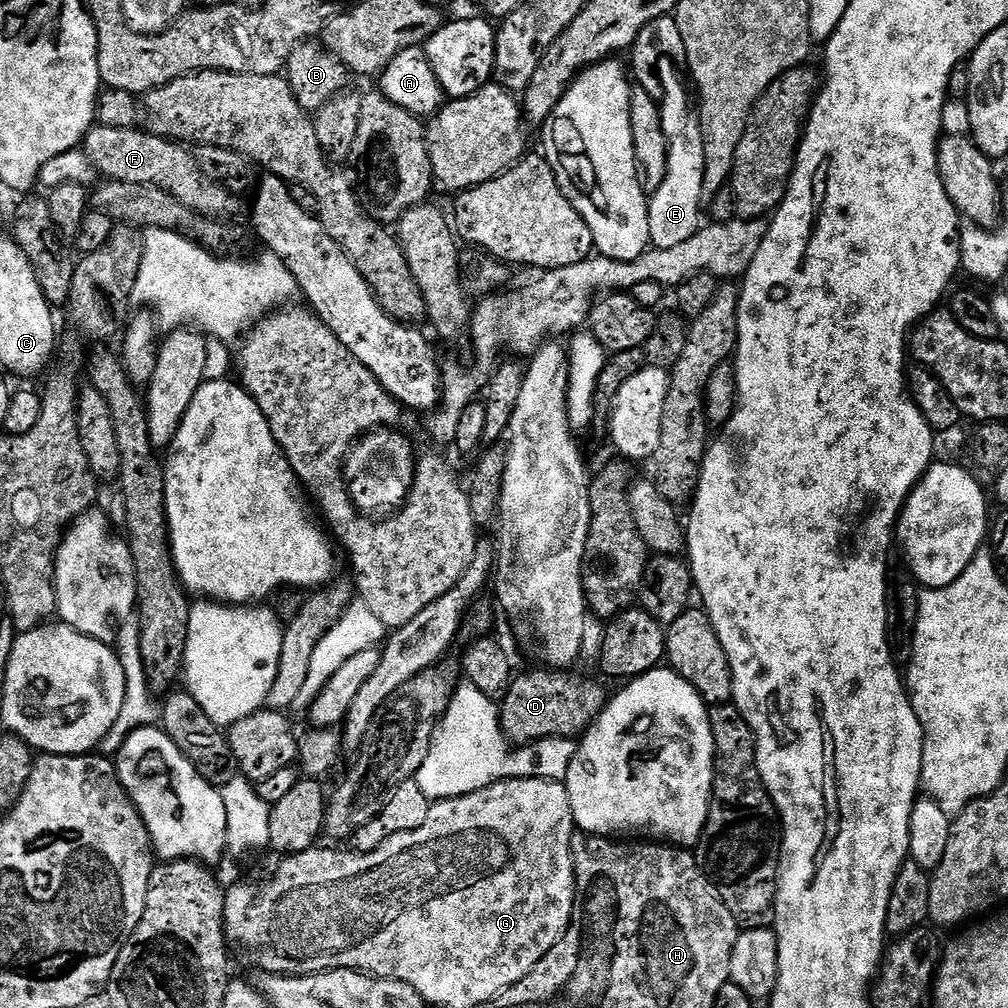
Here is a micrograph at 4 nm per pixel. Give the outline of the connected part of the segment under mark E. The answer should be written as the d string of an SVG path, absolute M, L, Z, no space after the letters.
M667 58L660 63L660 85L664 94L659 105L662 130L666 134L668 143L668 161L666 162L666 178L662 178L662 186L658 186L658 190L651 193L648 202L651 247L654 248L678 246L702 227L700 200L705 199L706 146L702 146L700 118L694 107L693 93L682 72L682 77L680 77L680 72L676 68L679 67Z

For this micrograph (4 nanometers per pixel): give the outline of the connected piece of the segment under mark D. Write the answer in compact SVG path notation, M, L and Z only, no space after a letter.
M544 670L548 672L524 672L513 679L508 693L499 701L500 729L508 738L509 745L523 746L533 744L536 740L545 740L551 736L576 738L588 731L592 723L600 717L600 711L609 702L607 692L596 680L587 680L584 676L571 676L568 670Z

